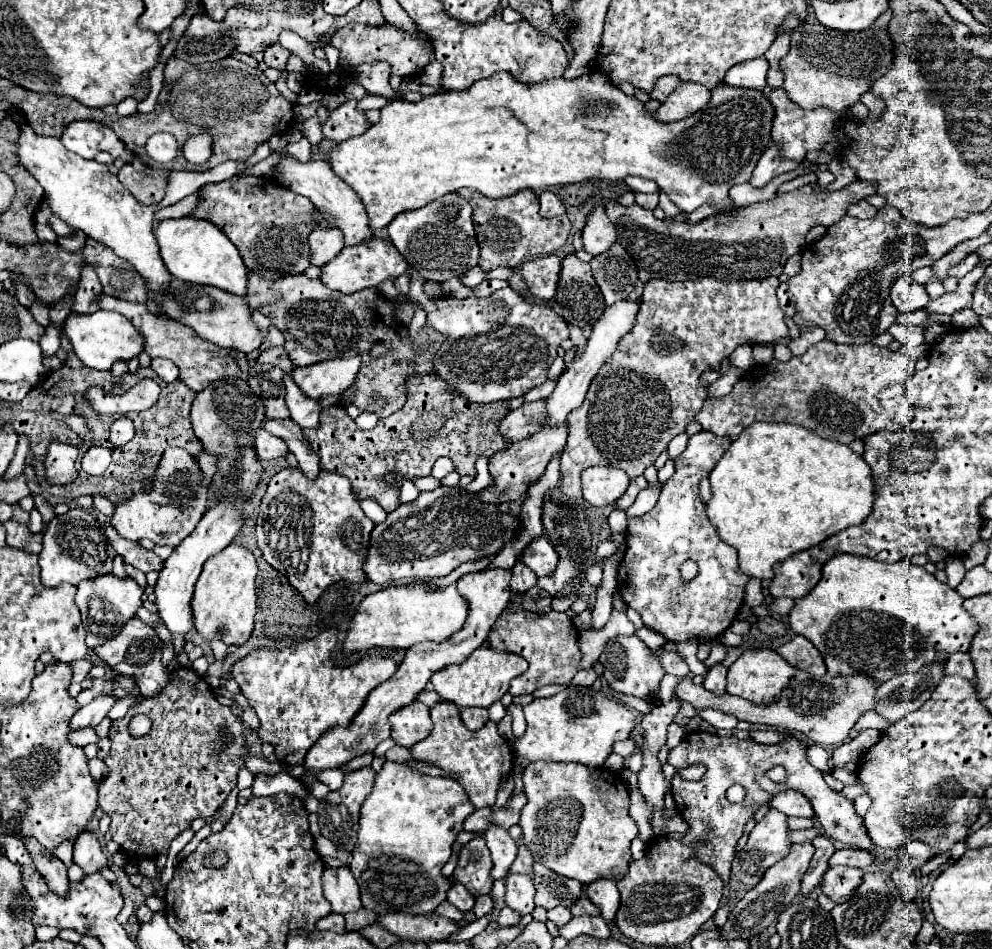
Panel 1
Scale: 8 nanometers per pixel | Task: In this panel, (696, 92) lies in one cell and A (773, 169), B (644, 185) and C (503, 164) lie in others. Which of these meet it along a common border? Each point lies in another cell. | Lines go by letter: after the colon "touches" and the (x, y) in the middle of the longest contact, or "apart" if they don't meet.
A: apart
B: apart
C: touches (685, 117)

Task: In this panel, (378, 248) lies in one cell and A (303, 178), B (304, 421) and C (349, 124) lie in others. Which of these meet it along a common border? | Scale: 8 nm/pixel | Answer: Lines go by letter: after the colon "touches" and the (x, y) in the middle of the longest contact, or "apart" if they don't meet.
A: touches (367, 241)
B: apart
C: apart

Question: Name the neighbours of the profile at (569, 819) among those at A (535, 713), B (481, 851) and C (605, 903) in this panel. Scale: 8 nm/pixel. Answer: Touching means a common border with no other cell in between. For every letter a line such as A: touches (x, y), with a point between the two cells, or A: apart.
A: touches (556, 762)
B: apart
C: touches (600, 879)

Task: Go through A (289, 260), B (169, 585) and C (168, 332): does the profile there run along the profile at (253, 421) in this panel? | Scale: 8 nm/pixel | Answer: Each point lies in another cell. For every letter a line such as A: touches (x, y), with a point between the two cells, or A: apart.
A: apart
B: touches (227, 501)
C: touches (220, 380)

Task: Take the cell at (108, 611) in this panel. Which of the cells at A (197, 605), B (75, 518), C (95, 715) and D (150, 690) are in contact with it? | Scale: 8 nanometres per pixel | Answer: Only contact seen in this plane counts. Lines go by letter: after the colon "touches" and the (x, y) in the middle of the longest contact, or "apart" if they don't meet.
A: apart
B: touches (94, 577)
C: apart
D: touches (115, 635)

